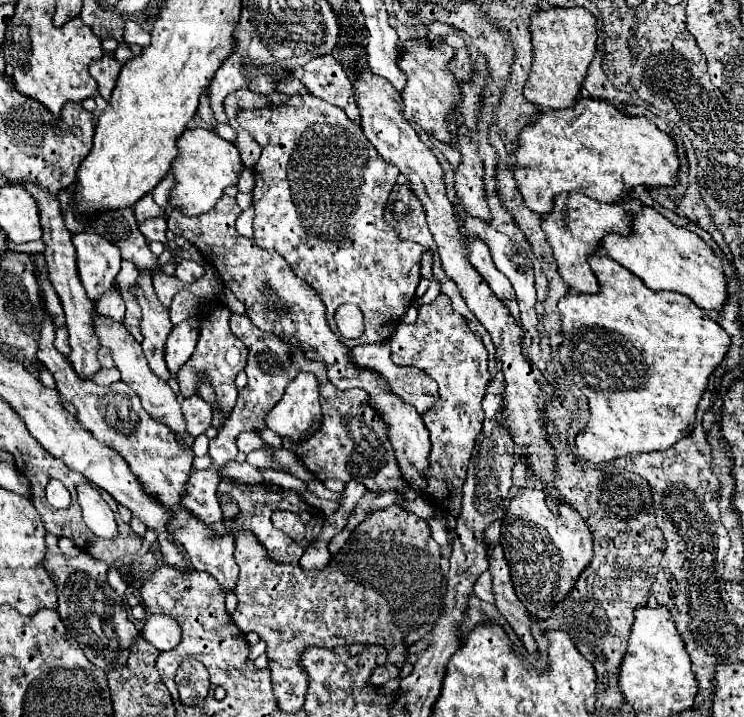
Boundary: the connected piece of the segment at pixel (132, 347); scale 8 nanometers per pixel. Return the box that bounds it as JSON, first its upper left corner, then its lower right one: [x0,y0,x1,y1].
[92,314,194,446]

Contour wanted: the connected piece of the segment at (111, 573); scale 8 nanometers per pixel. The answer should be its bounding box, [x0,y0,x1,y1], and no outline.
[108,568,126,594]

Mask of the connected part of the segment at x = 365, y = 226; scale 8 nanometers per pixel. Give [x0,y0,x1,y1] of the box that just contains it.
[236,94,422,348]

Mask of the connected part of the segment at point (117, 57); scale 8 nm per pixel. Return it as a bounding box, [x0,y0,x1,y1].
[90,42,134,100]

